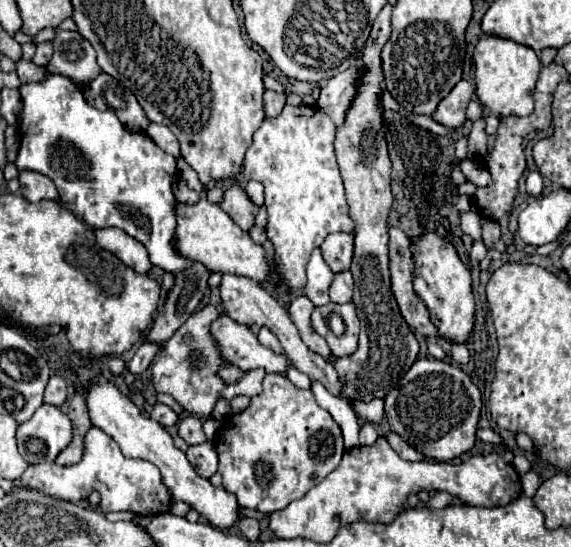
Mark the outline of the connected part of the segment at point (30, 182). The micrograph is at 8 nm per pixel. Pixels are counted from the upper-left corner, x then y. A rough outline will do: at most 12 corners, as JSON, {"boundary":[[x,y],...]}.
{"boundary":[[23,170],[21,194],[29,202],[57,200],[51,178]]}

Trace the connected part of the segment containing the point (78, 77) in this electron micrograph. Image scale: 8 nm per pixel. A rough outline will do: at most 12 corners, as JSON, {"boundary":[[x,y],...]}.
{"boundary":[[57,30],[51,74],[87,86],[101,74],[79,32]]}

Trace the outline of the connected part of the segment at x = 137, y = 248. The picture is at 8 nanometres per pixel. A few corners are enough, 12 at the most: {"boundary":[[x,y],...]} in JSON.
{"boundary":[[93,228],[101,248],[135,272],[151,262],[141,242],[121,228]]}

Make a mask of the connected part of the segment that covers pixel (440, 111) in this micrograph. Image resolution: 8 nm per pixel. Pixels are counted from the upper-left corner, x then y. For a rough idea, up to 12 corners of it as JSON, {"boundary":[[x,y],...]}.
{"boundary":[[461,80],[441,100],[433,118],[445,126],[463,126],[473,86]]}

